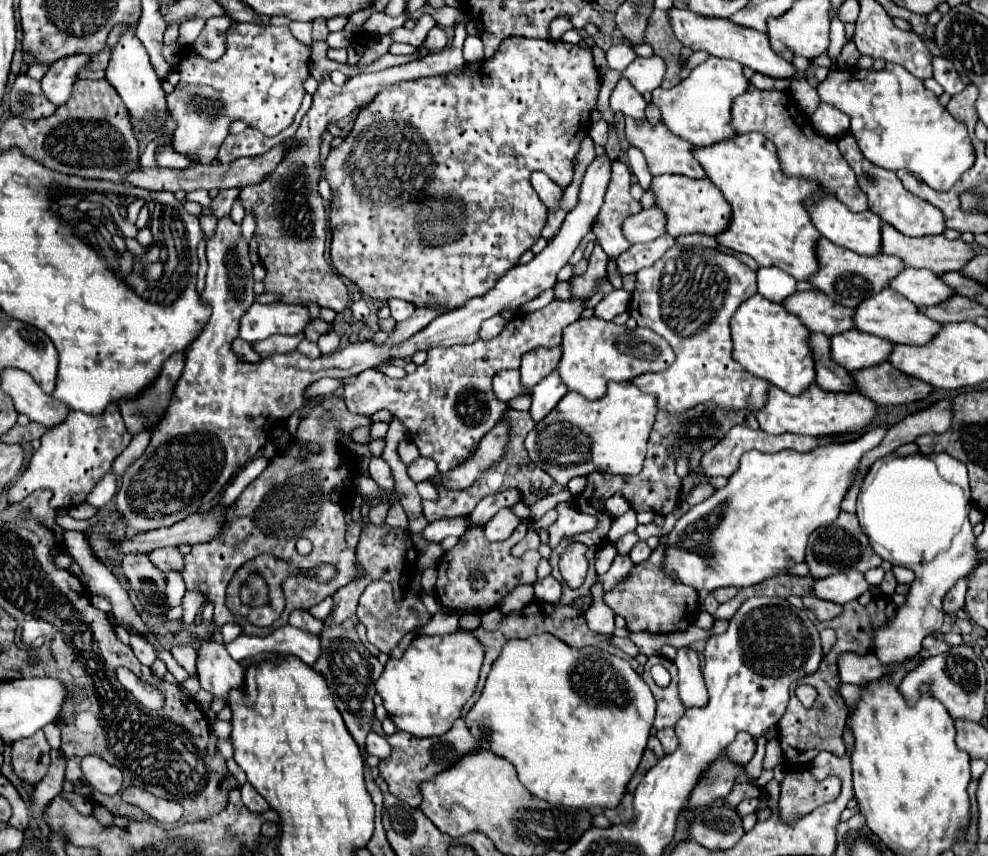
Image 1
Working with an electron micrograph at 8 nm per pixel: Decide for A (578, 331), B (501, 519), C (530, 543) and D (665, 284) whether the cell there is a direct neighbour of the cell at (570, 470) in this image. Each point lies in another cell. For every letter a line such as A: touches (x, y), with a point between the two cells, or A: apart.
A: touches (599, 397)
B: apart
C: apart
D: touches (646, 393)

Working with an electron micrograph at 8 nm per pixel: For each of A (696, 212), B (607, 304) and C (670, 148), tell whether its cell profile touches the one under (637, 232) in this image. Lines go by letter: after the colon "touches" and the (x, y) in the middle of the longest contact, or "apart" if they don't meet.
A: touches (663, 216)
B: apart
C: apart

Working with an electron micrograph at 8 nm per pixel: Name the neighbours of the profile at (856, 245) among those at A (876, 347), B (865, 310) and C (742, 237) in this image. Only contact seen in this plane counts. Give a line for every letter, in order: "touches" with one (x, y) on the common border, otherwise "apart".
A: apart
B: apart
C: touches (808, 212)

